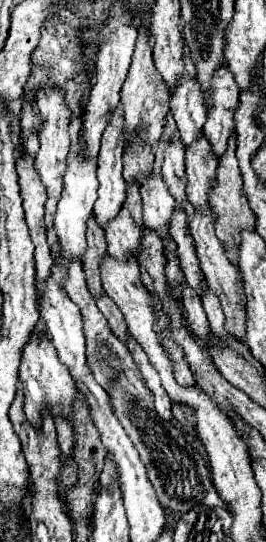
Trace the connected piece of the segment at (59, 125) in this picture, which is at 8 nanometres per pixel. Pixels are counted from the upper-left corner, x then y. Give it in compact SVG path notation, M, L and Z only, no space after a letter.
M44 90L38 94L36 100L36 108L38 114L42 116L42 124L40 124L40 150L36 154L36 170L40 174L40 180L44 182L44 186L48 188L48 202L46 202L46 226L52 228L54 226L54 214L56 214L56 202L58 198L62 198L62 186L64 186L64 172L66 172L66 158L72 146L72 138L68 134L68 124L70 124L70 110L66 108L66 102L62 98L62 90Z

